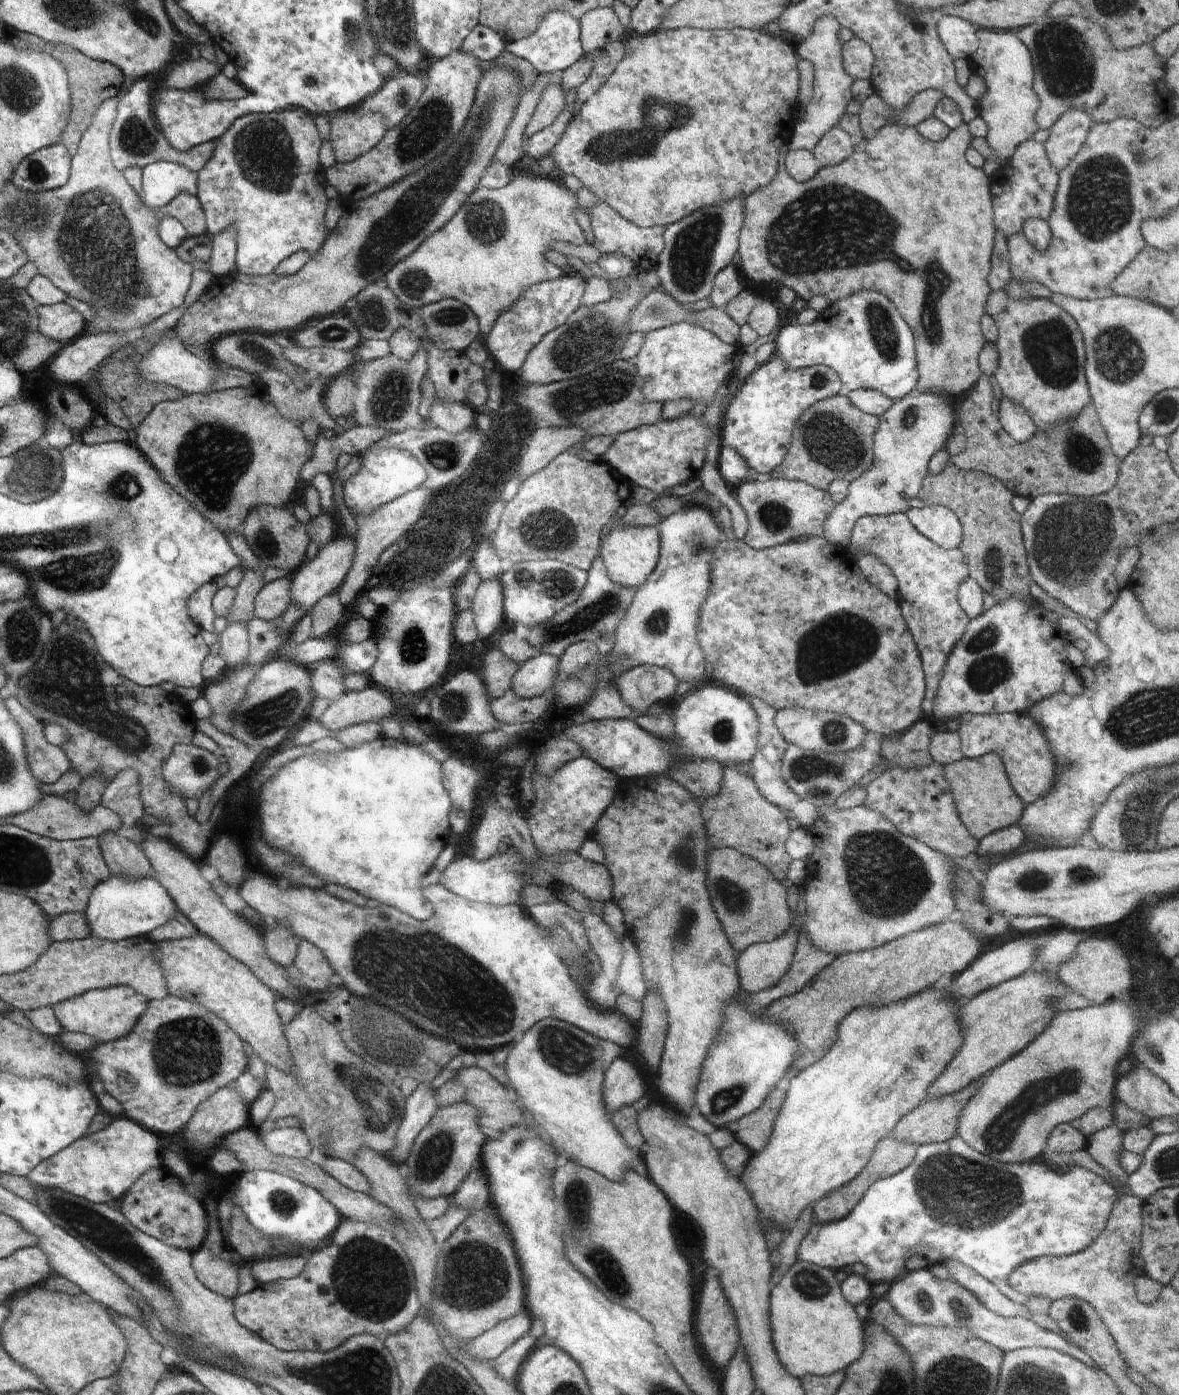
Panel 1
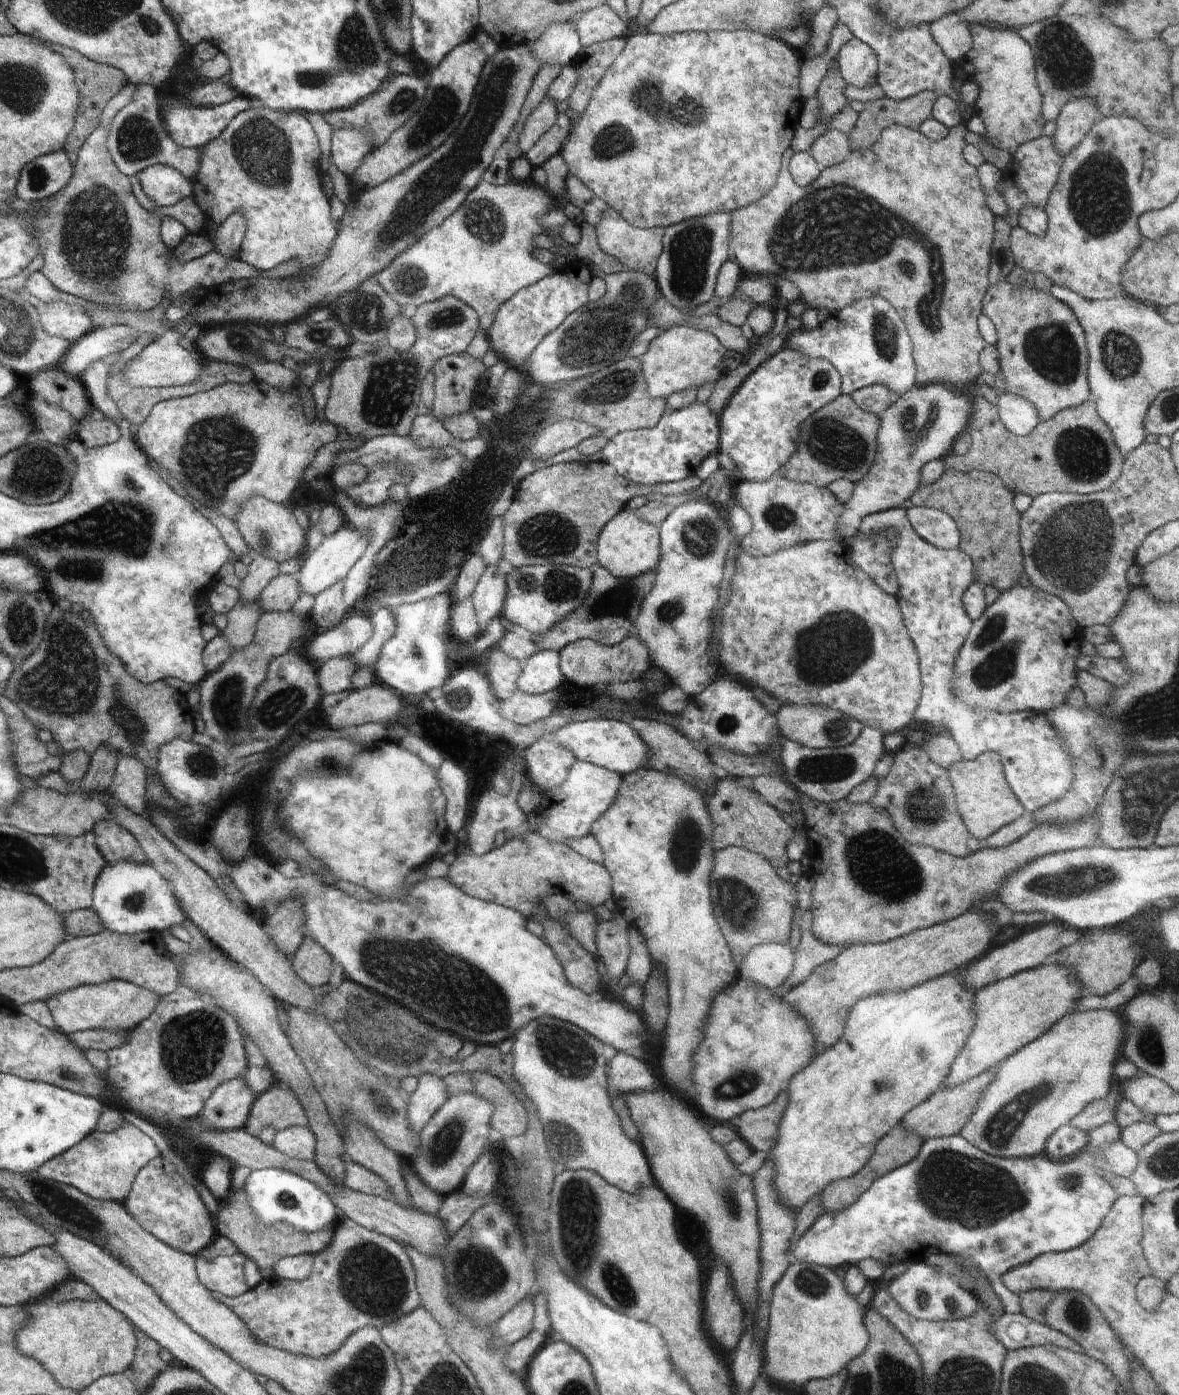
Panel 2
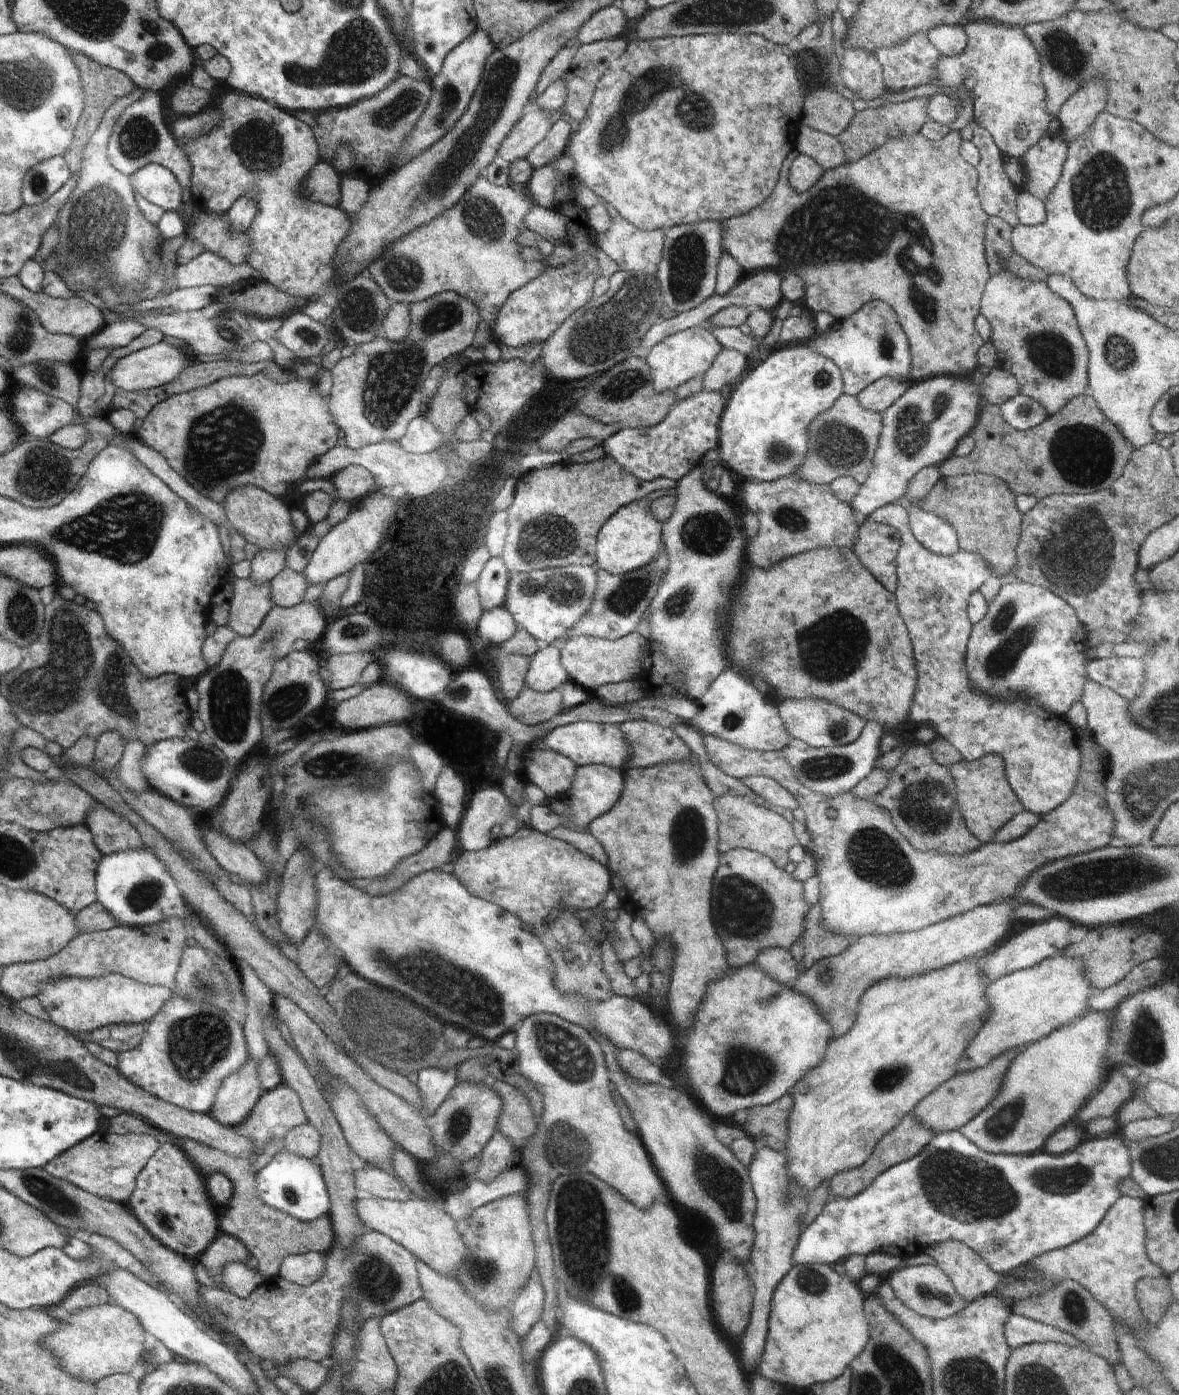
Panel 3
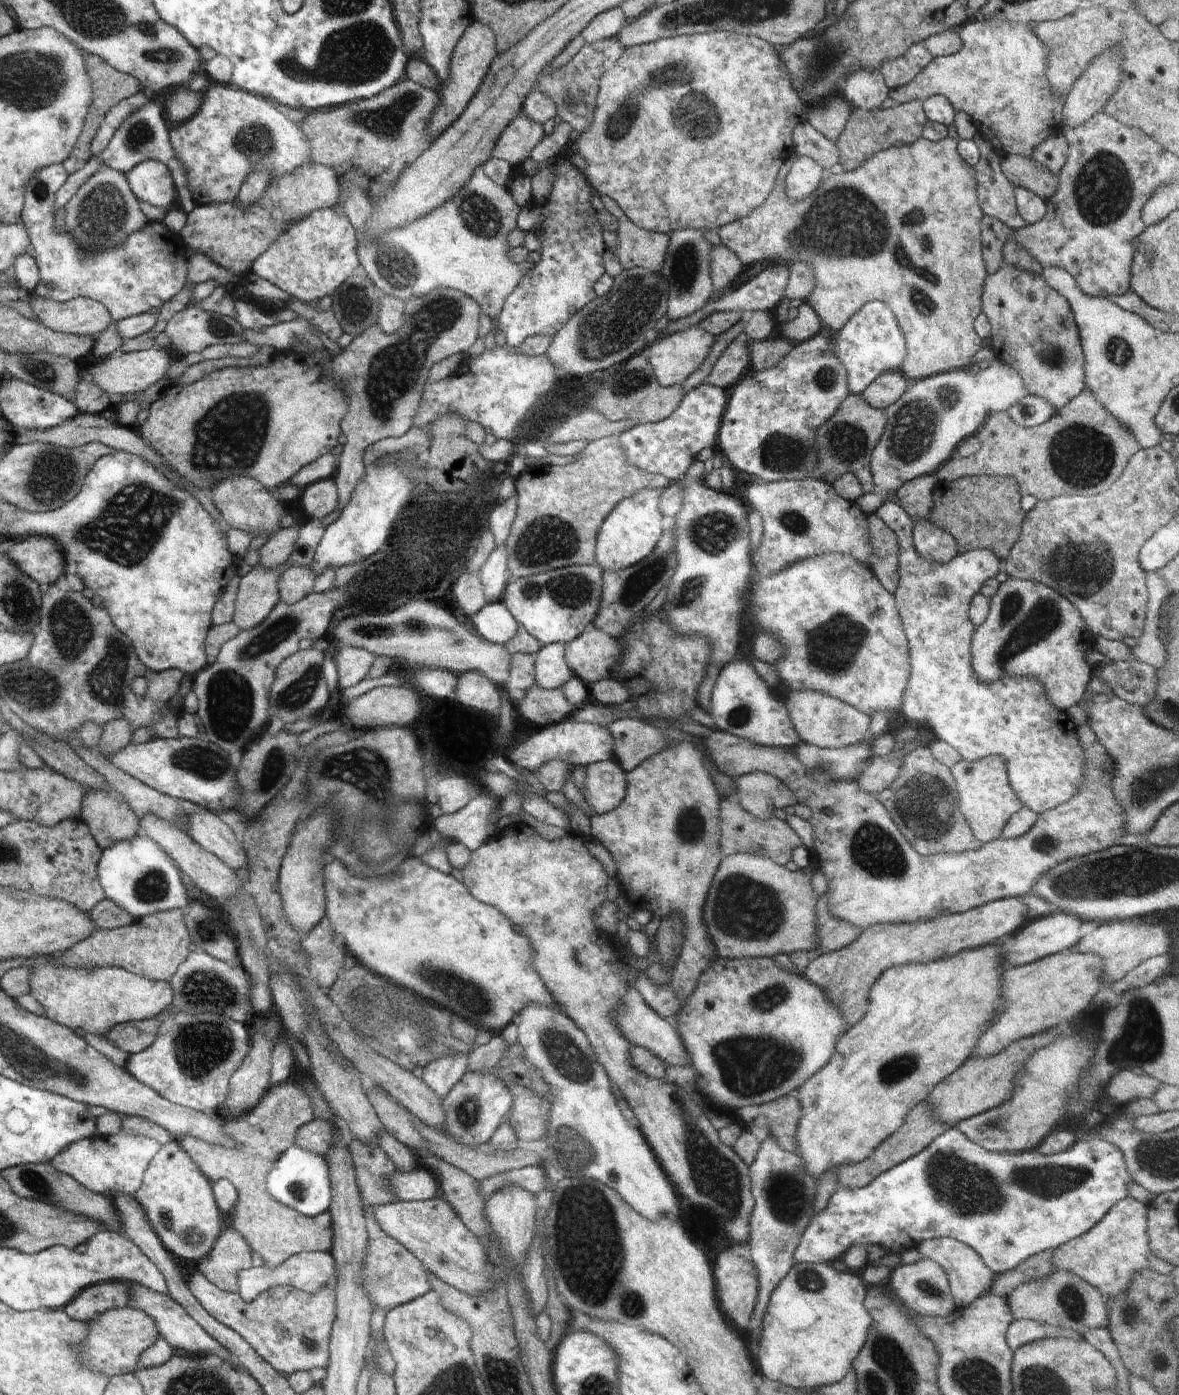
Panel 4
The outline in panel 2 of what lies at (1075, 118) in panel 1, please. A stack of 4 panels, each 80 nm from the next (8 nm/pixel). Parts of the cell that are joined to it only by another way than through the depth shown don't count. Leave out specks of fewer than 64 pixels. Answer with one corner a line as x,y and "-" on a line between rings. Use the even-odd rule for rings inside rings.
1090,97
1068,101
1055,120
1056,132
1052,140
1056,150
1065,157
1083,141
1099,117
1099,106

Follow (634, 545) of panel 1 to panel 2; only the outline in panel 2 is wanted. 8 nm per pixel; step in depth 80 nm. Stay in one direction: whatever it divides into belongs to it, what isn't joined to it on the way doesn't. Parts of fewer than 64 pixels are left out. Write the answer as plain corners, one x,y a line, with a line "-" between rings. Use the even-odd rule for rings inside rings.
635,504
614,515
604,525
597,540
597,560
612,576
632,578
656,568
660,560
659,528
637,517

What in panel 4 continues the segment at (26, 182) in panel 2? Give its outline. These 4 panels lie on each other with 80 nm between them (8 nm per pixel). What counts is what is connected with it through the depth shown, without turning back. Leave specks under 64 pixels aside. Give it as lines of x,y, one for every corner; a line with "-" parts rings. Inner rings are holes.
61,164
44,167
28,180
24,193
25,205
21,212
21,222
34,248
33,257
39,268
41,281
46,282
50,287
46,298
57,303
78,297
97,300
108,309
114,322
132,315
146,313
152,308
160,309
164,302
176,296
187,282
187,250
181,236
168,230
163,221
148,220
143,227
128,235
119,245
97,251
87,251
84,247
79,247
68,231
58,232
54,225
56,191
60,190
68,175

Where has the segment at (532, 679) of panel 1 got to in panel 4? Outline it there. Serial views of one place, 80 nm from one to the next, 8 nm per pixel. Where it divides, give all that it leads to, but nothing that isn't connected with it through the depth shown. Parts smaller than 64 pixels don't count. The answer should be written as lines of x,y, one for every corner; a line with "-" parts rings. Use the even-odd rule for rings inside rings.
561,643
543,645
534,655
534,678
539,687
561,688
572,676
575,676
574,671
567,665
565,650

